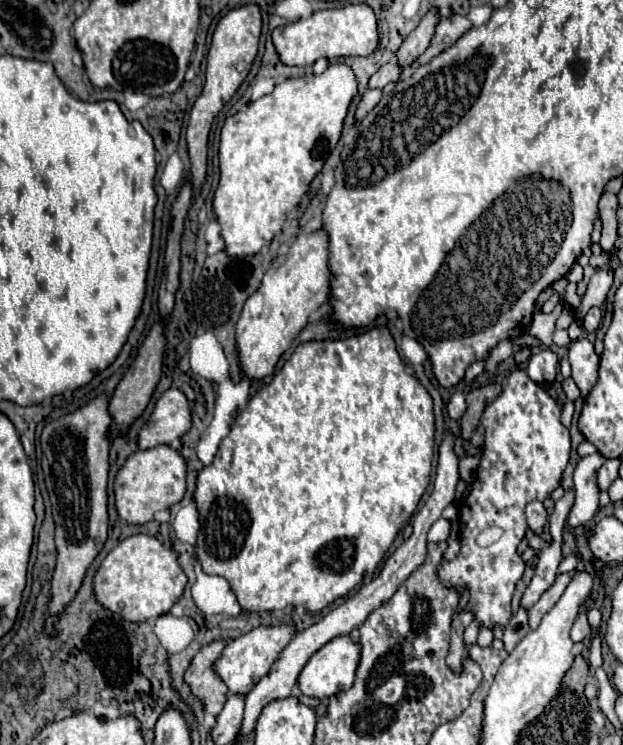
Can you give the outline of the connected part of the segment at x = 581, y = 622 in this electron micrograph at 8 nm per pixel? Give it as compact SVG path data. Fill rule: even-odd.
M582 611L580 615L578 615L578 619L576 619L576 623L574 623L574 627L572 627L572 639L578 643L578 641L584 641L588 635L590 635L590 623L588 623L588 619L586 619L586 611Z

